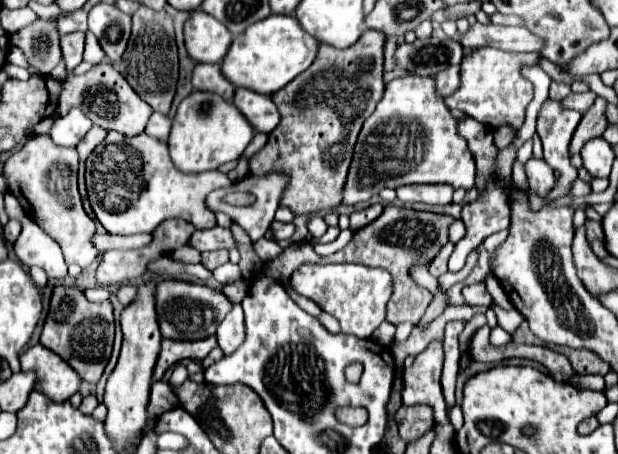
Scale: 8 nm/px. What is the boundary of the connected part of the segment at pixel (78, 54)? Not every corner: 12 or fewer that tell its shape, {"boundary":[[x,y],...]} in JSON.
{"boundary":[[84,33],[60,39],[62,59],[72,73],[82,63]]}

